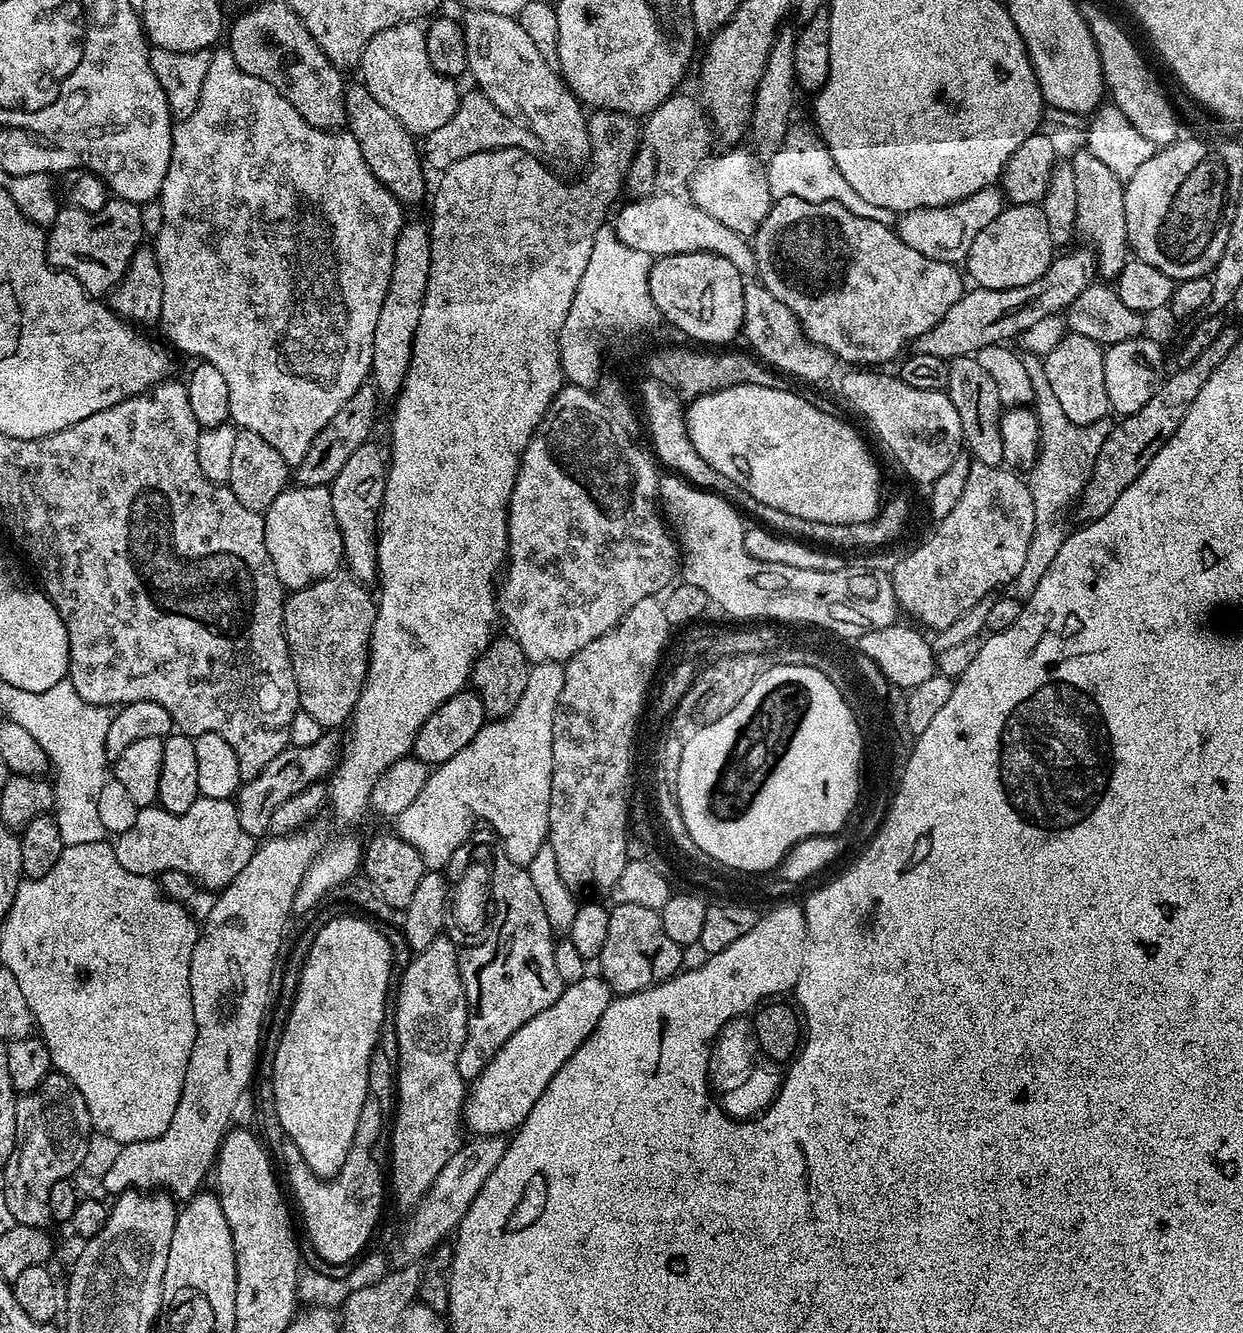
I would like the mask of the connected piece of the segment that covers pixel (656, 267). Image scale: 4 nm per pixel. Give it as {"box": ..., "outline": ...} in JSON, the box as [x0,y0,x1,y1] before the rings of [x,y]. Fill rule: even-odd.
{"box":[650,252,746,346],"outline":[[[709,252],[661,256],[652,265],[650,294],[661,317],[677,324],[688,336],[705,340],[708,346],[728,346],[744,327],[746,278],[726,258]]]}

